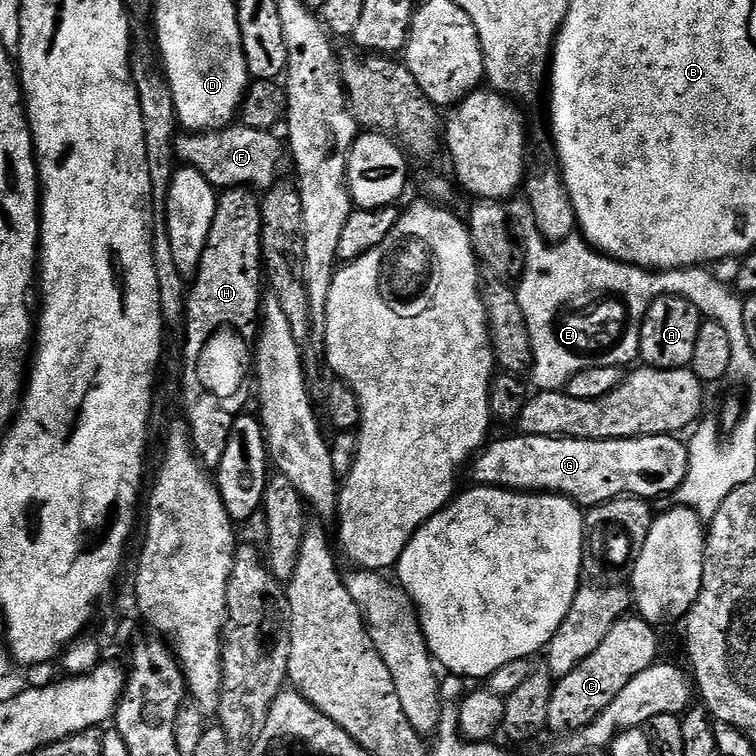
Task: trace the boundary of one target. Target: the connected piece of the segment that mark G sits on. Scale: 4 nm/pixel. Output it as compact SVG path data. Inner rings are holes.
M515 434L505 440L485 443L471 461L471 483L490 488L507 488L509 492L539 492L567 496L581 506L604 504L618 496L639 496L655 501L655 496L675 493L688 473L687 443L675 435L635 436L632 440L570 440L555 436L526 436Z

